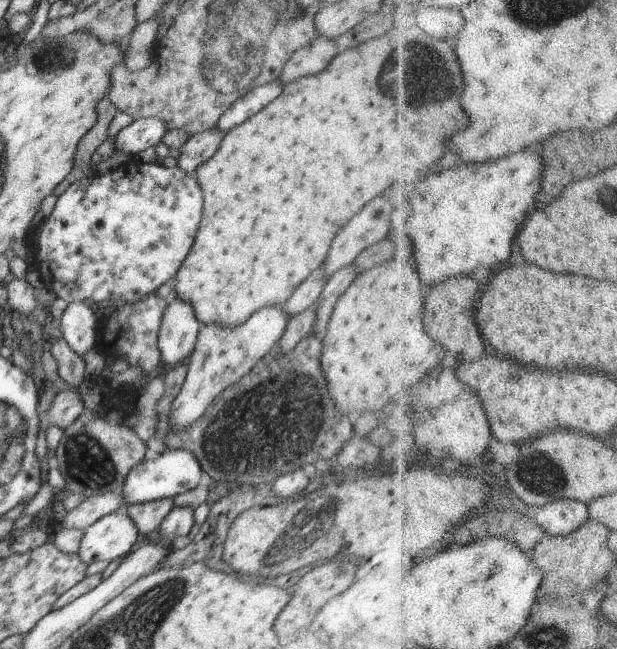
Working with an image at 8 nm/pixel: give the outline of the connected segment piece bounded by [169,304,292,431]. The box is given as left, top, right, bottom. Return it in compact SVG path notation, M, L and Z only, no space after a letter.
M284 304L273 307L264 307L257 310L248 318L246 322L235 327L227 327L220 323L210 323L201 325L200 332L195 342L194 350L191 352L189 369L181 391L174 399L170 422L171 431L174 429L184 429L192 424L197 418L204 414L204 411L212 404L212 401L231 384L246 376L270 351L274 350L277 343L281 341L285 330L292 320L291 316L284 310Z

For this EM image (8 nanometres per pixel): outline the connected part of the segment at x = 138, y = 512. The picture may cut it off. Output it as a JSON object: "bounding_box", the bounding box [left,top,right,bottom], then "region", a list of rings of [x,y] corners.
{"bounding_box":[125,498,175,537],"region":[[[165,498],[145,503],[134,503],[125,511],[131,516],[140,534],[154,537],[160,530],[162,521],[168,516],[175,504],[171,498]]]}

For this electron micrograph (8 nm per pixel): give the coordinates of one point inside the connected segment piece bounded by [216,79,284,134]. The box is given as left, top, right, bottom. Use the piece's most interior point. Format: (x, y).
(246, 106)

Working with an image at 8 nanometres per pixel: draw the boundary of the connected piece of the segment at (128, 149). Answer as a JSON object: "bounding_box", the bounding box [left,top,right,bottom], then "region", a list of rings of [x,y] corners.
{"bounding_box":[114,117,166,158],"region":[[[156,117],[136,119],[117,133],[114,151],[120,150],[135,158],[139,152],[160,144],[166,131],[166,125]]]}

